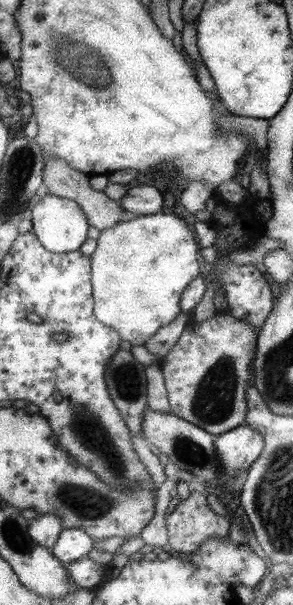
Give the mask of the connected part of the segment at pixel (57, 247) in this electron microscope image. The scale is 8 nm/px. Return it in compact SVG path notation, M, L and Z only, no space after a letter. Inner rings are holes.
M45 193L30 211L30 219L40 244L51 253L71 253L79 251L88 240L89 222L77 201L54 194Z

